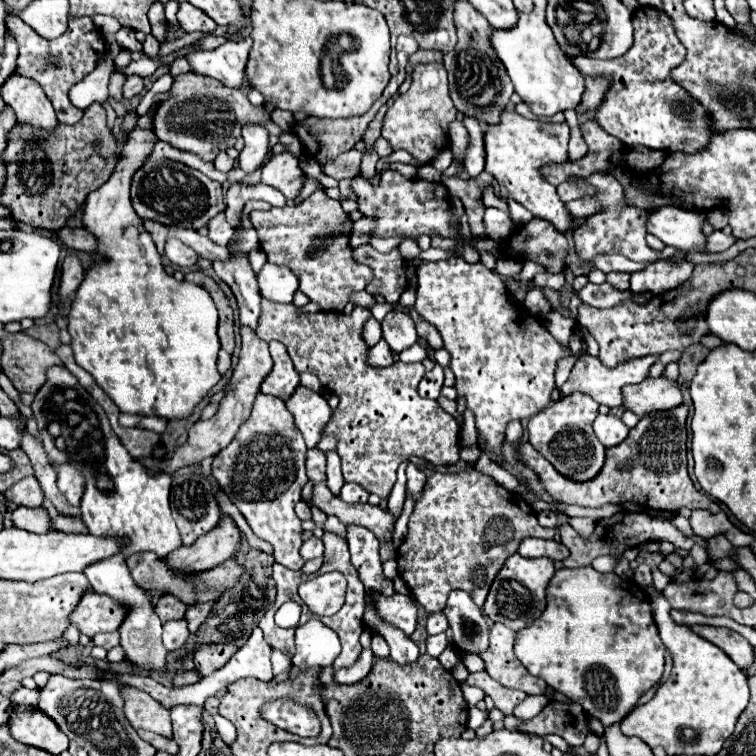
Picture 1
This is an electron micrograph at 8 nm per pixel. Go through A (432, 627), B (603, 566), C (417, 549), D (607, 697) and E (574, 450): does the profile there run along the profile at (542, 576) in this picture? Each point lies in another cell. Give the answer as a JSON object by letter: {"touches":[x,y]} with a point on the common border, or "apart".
{"A":"apart","B":"apart","C":{"touches":[495,577]},"D":{"touches":[545,606]},"E":"apart"}

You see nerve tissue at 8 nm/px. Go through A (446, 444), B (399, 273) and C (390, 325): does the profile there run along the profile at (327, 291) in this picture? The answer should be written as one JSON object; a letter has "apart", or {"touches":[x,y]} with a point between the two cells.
{"A":{"touches":[332,311]},"B":{"touches":[363,264]},"C":"apart"}

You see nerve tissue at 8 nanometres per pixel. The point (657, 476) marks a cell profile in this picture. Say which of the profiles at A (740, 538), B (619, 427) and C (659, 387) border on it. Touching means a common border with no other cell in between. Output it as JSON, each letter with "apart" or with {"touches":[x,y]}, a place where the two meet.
{"A":{"touches":[706,510]},"B":{"touches":[620,441]},"C":{"touches":[662,410]}}

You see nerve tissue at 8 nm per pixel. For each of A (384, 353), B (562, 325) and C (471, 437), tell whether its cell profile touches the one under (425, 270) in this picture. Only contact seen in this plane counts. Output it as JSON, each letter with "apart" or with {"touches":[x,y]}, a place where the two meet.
{"A":"apart","B":{"touches":[552,335]},"C":{"touches":[474,420]}}

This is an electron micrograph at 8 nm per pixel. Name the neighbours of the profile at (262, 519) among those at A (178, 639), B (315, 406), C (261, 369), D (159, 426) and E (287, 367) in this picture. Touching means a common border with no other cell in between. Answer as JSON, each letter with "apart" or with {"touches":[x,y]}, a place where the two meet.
{"A":"apart","B":{"touches":[296,425]},"C":{"touches":[239,426]},"D":"apart","E":{"touches":[273,395]}}

